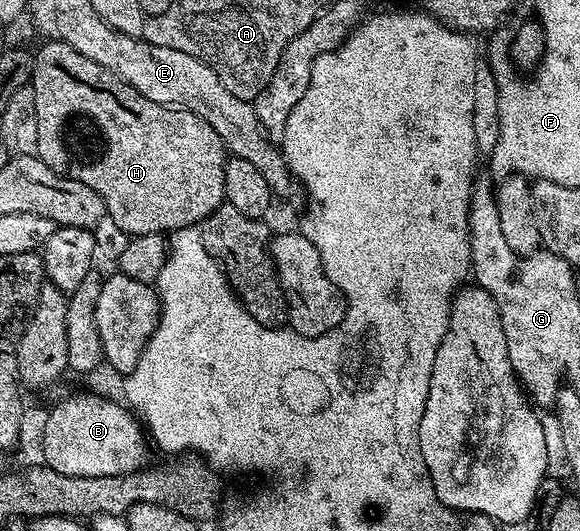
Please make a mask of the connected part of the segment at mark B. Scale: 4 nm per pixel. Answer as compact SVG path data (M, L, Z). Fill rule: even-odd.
M74 395L62 400L46 415L41 462L68 477L108 477L141 471L147 466L151 448L134 412L119 403L98 395Z

